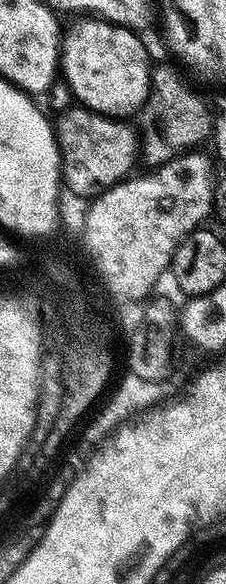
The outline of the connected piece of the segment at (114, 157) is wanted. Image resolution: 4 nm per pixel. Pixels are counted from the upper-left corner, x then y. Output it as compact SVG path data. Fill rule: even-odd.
M82 106L64 110L56 117L62 181L68 193L70 191L84 200L91 200L132 173L131 168L139 158L140 141L136 129L129 124L128 121L109 118Z

